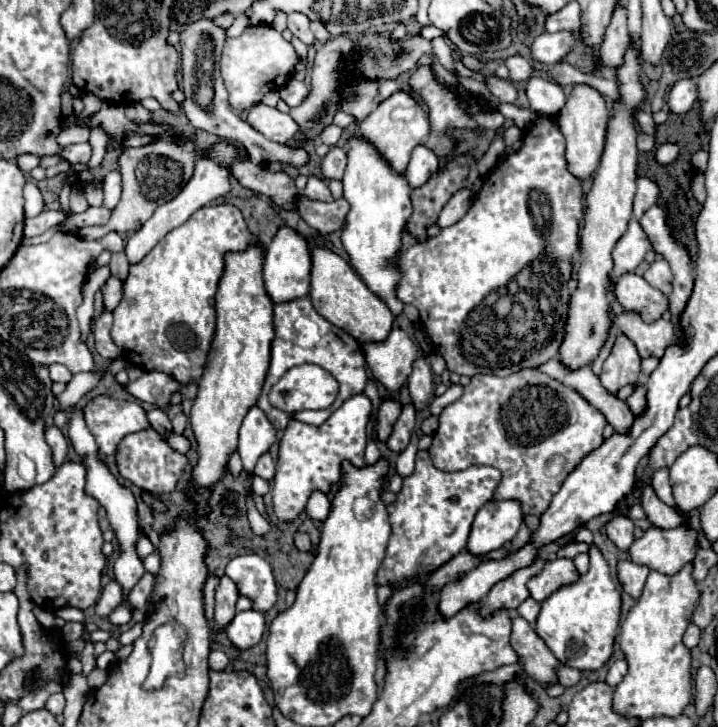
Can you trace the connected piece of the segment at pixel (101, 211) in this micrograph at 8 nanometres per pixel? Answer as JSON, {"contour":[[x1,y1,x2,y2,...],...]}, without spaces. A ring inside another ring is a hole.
{"contour":[[99,206,99,208,89,208,87,212,83,214,69,214,69,218,65,220,63,224,63,232,71,232,71,222,73,226,77,228,83,228,83,226,97,226,97,224,107,224,107,220,111,218,111,210,105,210,105,206]]}

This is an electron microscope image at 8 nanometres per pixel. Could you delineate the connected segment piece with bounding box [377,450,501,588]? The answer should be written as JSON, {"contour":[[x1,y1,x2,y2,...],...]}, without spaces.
{"contour":[[417,452,413,474,403,478,397,500,387,506,391,538,383,564,377,570,377,586,399,586,401,582,427,576,459,554,469,538,471,524,479,508,493,498,501,472,489,466,471,466,461,472,441,472,431,464,429,452]]}

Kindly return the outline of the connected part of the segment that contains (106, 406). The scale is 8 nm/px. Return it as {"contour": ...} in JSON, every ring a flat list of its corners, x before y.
{"contour":[[97,396,83,408,83,412,91,434,99,442,99,452,105,456,113,456,127,434,149,428,145,408,131,400]]}

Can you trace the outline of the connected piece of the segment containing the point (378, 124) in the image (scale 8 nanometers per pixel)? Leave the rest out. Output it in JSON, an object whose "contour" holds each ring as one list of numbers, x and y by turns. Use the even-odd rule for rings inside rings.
{"contour":[[395,92,391,98,381,102,373,114,369,114,359,126,357,134,365,138,367,142,373,142,373,148,389,162,393,172,403,174,407,170,411,152,415,146,423,144,429,136,429,122,425,110,419,106,419,102,409,92]]}

